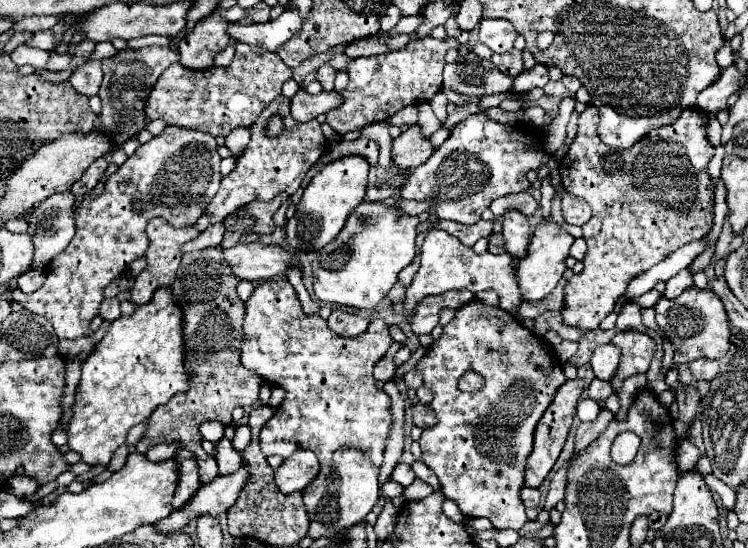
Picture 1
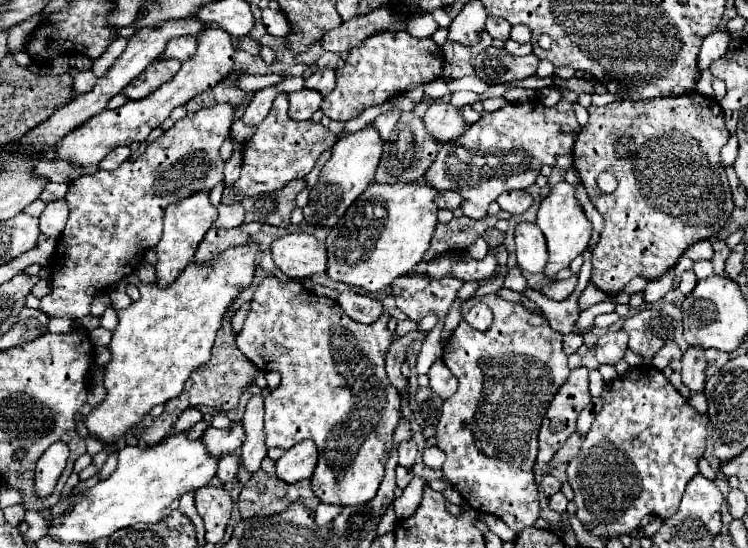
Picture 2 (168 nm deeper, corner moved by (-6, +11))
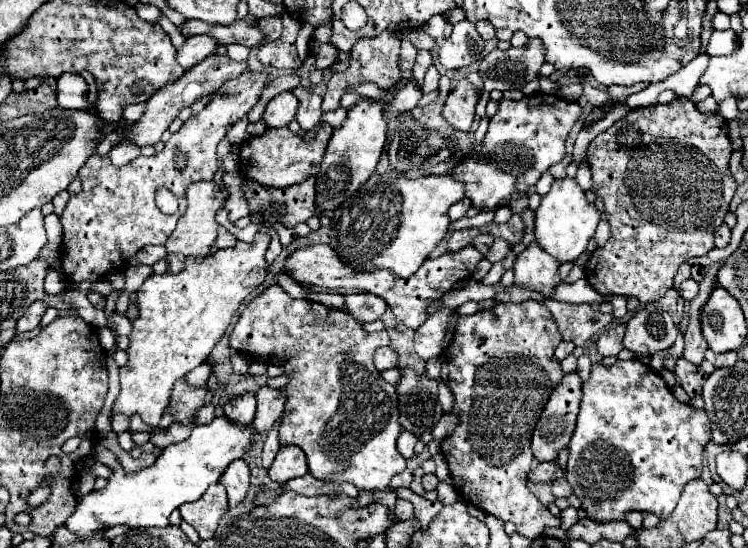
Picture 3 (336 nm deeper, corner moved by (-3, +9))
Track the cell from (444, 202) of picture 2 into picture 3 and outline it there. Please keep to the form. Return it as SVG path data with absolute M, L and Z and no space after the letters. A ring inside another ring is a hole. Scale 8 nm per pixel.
M462 198L460 202L452 204L452 206L450 206L450 210L448 210L450 220L460 220L460 218L464 218L464 216L466 216L466 210L468 210L470 206L472 206L470 198Z

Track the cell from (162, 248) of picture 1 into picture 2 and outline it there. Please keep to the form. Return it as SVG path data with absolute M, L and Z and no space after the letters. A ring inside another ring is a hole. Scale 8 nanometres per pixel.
M197 192L189 198L183 198L179 204L167 206L163 214L163 238L155 246L157 252L157 264L155 264L155 284L157 286L169 286L179 272L193 262L193 254L203 240L205 232L211 228L211 224L217 220L217 208L211 206L207 192Z

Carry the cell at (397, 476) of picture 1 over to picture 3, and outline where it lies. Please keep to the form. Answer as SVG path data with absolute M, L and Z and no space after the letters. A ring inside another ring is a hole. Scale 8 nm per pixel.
M404 430L404 432L400 434L400 438L398 438L398 452L400 452L406 460L410 460L410 458L414 456L414 444L416 444L416 442L418 442L418 436Z

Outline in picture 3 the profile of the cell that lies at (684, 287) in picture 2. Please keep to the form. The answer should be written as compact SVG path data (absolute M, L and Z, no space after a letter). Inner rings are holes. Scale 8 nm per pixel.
M692 278L684 280L684 282L680 284L680 292L682 292L682 298L684 298L684 300L692 300L692 298L698 294L698 282L694 282Z

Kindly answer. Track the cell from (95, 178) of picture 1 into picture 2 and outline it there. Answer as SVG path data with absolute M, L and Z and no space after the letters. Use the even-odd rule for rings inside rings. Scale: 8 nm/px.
M119 146L119 148L113 148L101 162L99 162L99 168L101 170L115 170L121 162L125 162L129 158L131 150L127 146Z

